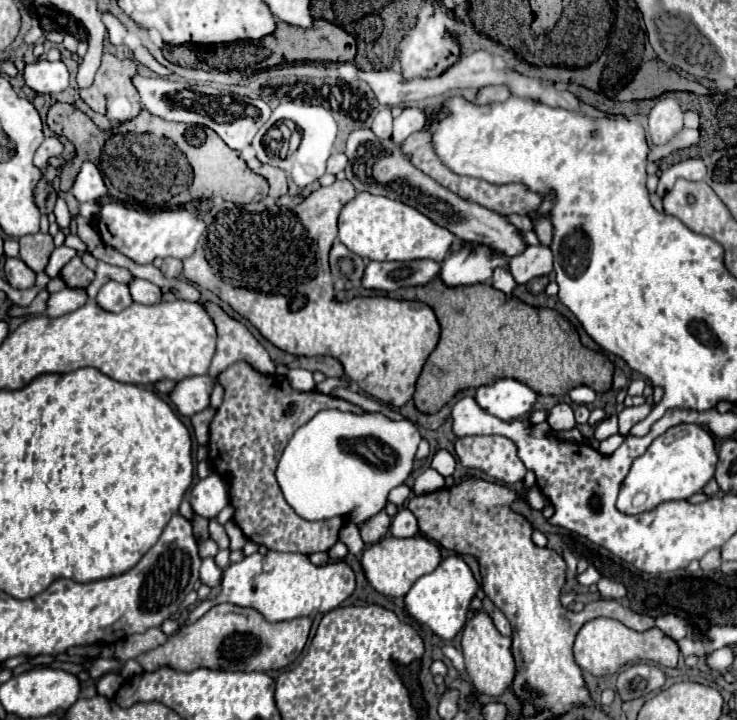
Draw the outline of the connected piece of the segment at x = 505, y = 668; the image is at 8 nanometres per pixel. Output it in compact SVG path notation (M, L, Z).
M484 611L474 613L474 617L466 623L462 633L462 653L466 661L466 671L478 691L490 697L498 697L512 687L512 681L516 675L516 665L512 657L512 639L496 631L488 613Z

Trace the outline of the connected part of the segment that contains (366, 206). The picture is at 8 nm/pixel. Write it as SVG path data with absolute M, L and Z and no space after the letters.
M356 193L338 217L338 241L360 257L372 261L412 261L426 257L444 261L454 239L456 237L448 229L438 227L410 205L372 193Z

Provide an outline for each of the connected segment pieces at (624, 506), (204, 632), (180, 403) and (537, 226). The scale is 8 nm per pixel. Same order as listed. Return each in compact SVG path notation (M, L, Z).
M680 423L668 429L664 435L656 437L654 443L648 447L648 451L632 463L632 469L620 487L616 507L622 513L636 515L654 509L662 501L688 499L694 493L702 491L704 485L714 477L716 463L718 463L718 449L712 433L702 425Z
M220 603L196 623L186 625L178 633L170 635L162 647L142 653L136 659L144 671L156 671L160 667L172 667L176 671L194 671L198 667L222 671L278 671L300 657L310 637L310 627L310 617L270 623L256 609Z
M192 375L176 383L170 399L182 417L190 417L208 407L212 385L214 379L210 375Z
M540 219L534 221L534 231L538 235L538 239L542 241L542 245L552 245L552 223L548 219Z

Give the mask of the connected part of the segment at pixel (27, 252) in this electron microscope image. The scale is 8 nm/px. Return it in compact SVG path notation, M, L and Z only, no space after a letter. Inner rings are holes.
M34 233L34 235L20 237L20 259L34 273L44 271L52 249L54 249L54 243L52 243L52 235L48 233Z

